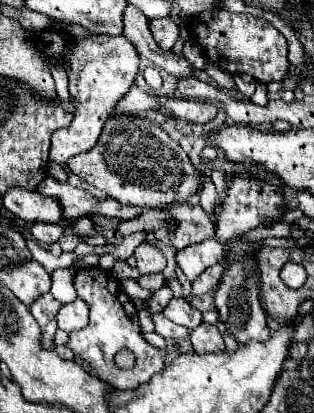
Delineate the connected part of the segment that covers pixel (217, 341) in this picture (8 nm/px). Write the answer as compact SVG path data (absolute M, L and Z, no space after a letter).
M199 325L197 329L191 331L191 345L195 353L215 353L215 351L225 351L225 343L221 333L217 331L215 325Z

